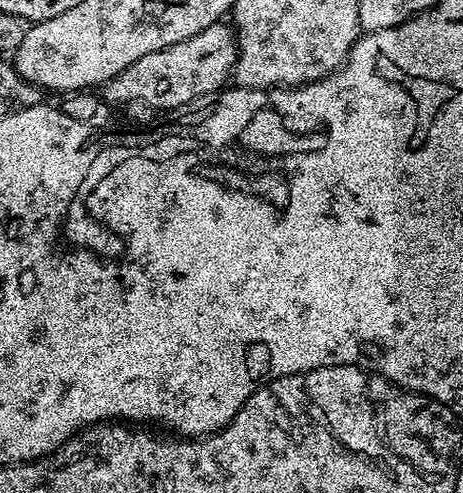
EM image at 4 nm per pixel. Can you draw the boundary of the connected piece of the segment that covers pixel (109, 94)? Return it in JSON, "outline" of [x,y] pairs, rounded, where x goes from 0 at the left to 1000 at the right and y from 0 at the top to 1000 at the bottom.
{"outline":[[[490,47],[454,51],[408,79],[391,79],[391,87],[374,87],[348,103],[330,103],[330,112],[296,120],[296,128],[218,174],[220,203],[231,213],[257,217],[270,217],[283,205],[311,205],[330,209],[335,221],[359,225],[410,215],[434,197],[475,187],[501,162],[508,126],[516,120],[510,61],[497,49],[482,49]]]}

